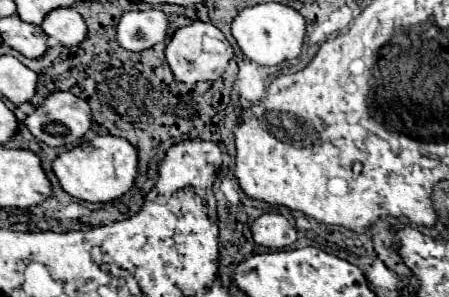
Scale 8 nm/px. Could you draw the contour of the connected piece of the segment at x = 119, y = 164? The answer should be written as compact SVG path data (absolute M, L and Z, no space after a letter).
M114 135L94 137L92 147L94 147L92 153L80 147L74 147L58 155L56 161L52 163L52 171L58 177L62 189L70 193L72 197L80 201L88 201L88 203L106 203L124 195L134 185L138 153L126 139L114 137Z

